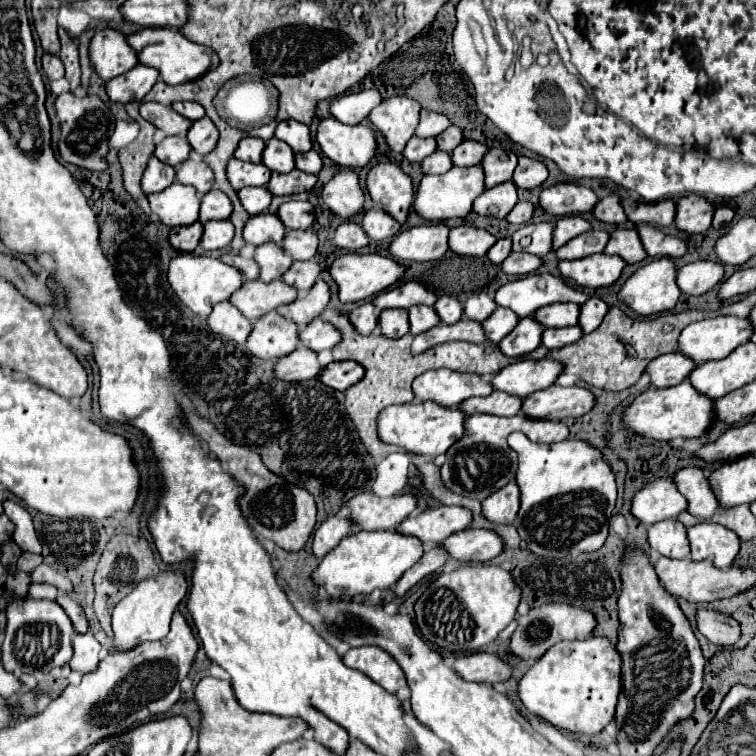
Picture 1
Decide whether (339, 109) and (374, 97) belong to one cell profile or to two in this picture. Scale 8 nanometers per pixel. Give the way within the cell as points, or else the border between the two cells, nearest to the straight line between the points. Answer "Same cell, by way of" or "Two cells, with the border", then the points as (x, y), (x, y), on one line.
Same cell, by way of (356, 102)

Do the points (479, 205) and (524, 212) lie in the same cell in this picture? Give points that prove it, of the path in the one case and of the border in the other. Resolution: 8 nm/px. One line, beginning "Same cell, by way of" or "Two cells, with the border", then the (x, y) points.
Two cells, with the border (505, 219), (506, 216), (514, 209), (514, 206), (519, 201)

